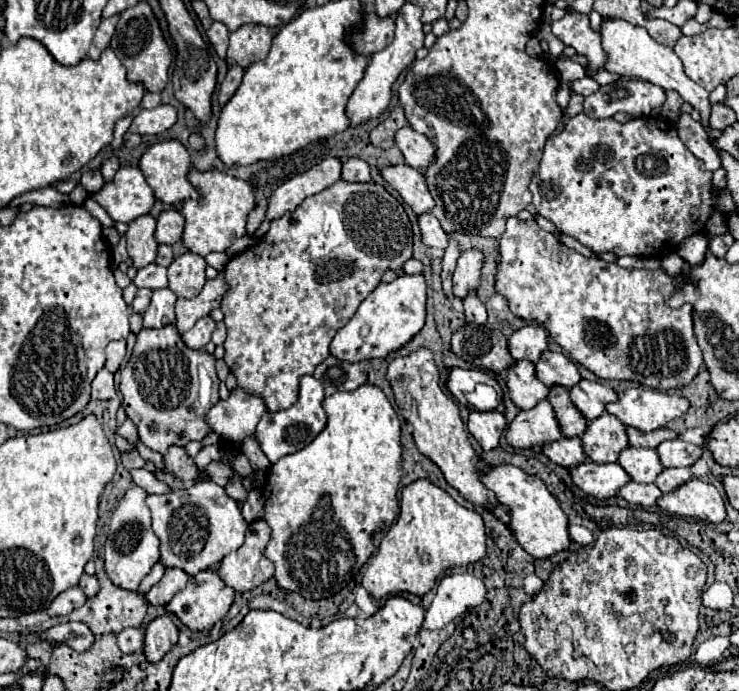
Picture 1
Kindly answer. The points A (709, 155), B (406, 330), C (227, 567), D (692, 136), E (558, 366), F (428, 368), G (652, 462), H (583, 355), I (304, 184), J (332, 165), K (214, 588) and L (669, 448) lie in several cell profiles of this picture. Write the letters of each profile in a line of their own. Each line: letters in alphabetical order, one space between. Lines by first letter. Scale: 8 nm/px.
A D
B
C
E
F
G
H
I J
K
L

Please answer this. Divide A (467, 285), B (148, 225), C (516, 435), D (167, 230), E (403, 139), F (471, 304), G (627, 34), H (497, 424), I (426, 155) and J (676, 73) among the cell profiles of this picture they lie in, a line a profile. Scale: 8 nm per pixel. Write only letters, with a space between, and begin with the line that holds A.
A
B
C
D
E I
F
G J
H

